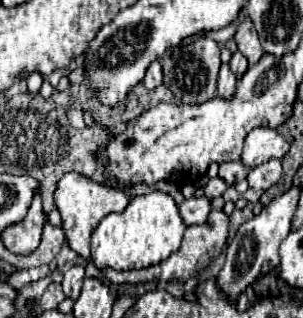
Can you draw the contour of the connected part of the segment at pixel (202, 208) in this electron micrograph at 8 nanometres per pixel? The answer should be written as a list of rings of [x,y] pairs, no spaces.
[[[206,196],[190,198],[190,200],[184,200],[180,204],[180,216],[182,216],[186,226],[206,224],[210,212],[212,212],[212,204],[210,204],[210,200]]]

